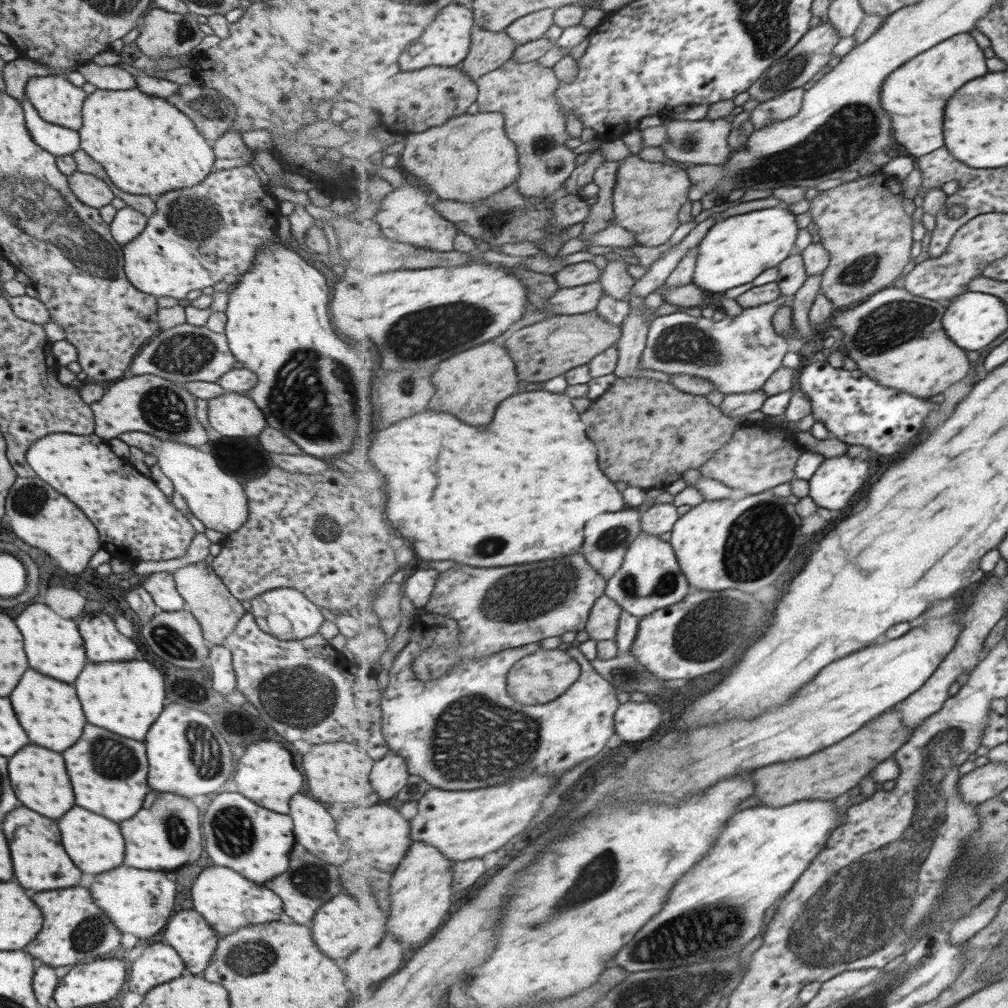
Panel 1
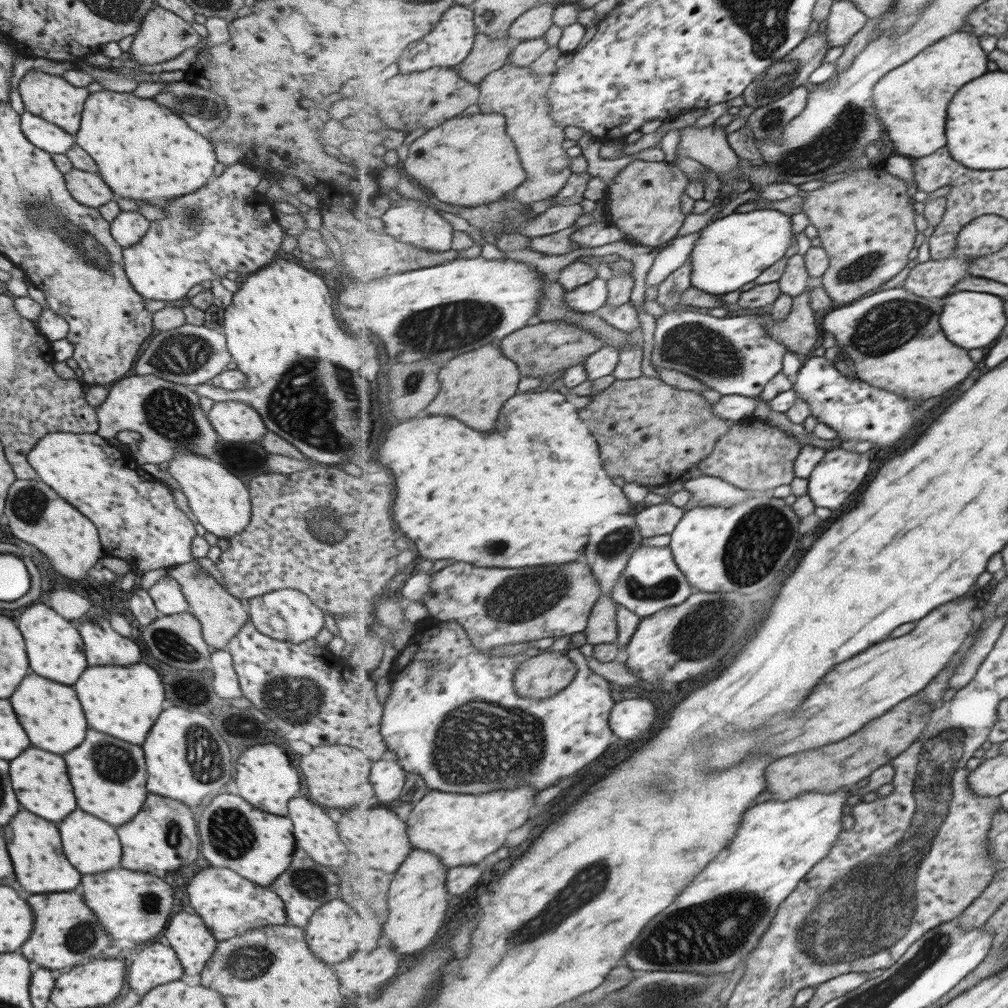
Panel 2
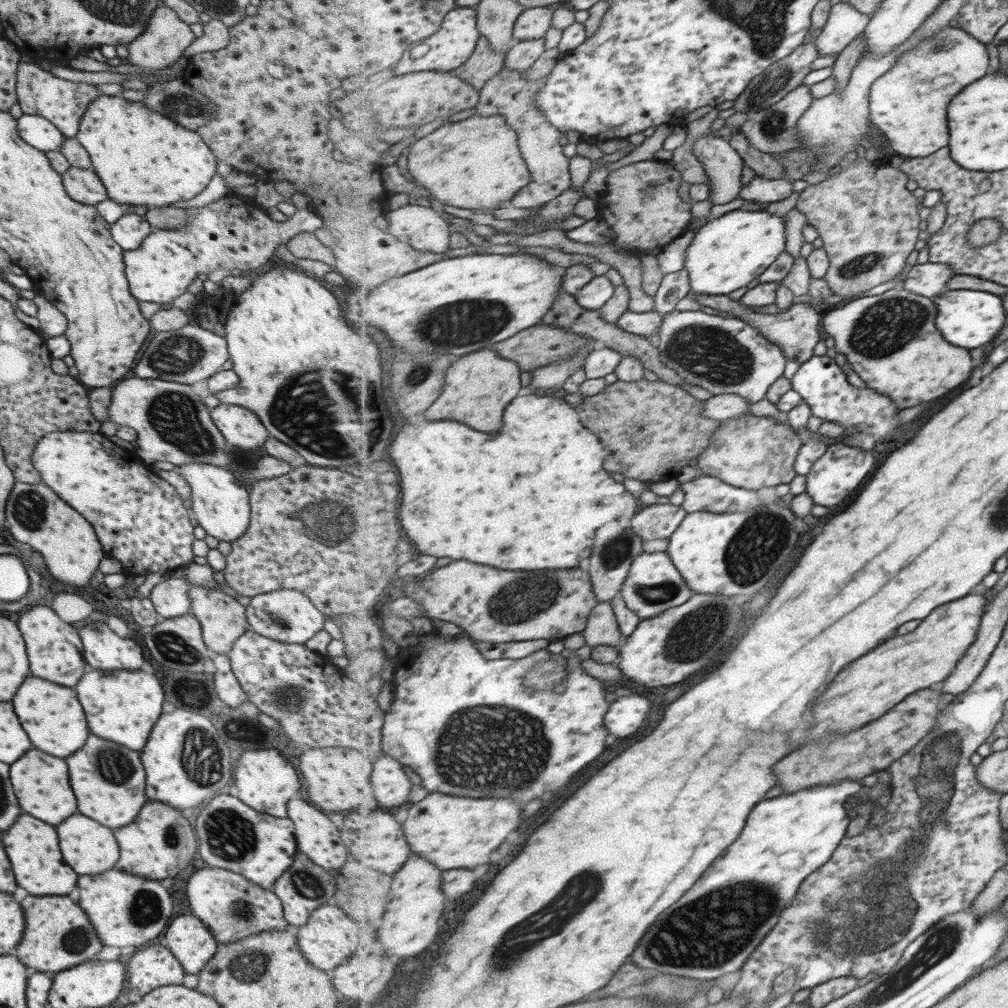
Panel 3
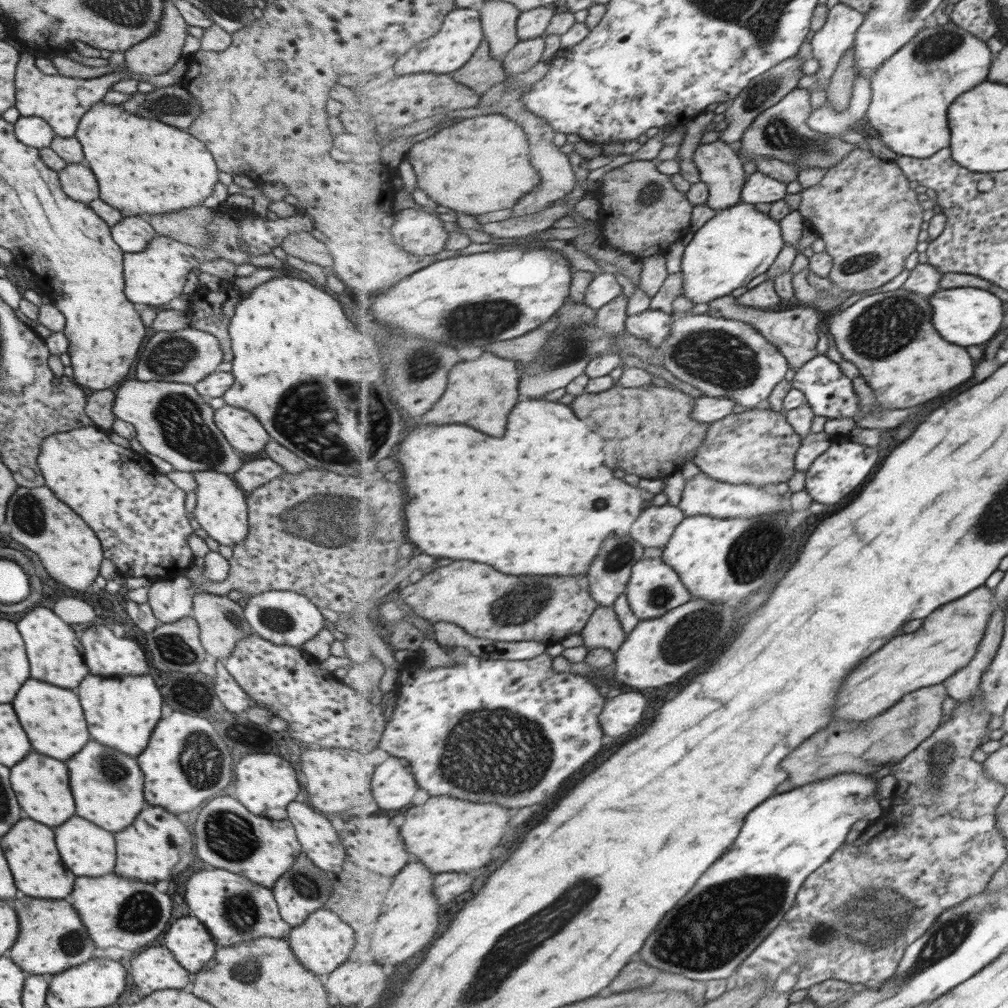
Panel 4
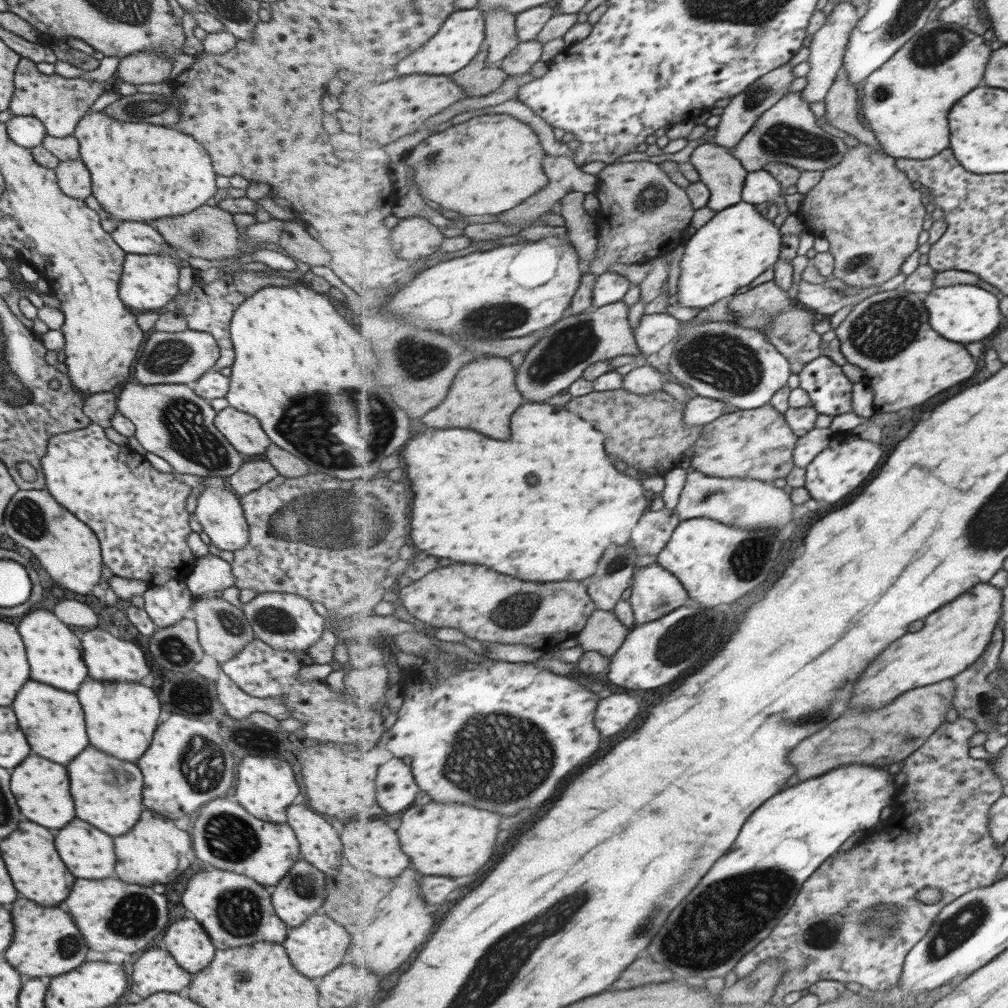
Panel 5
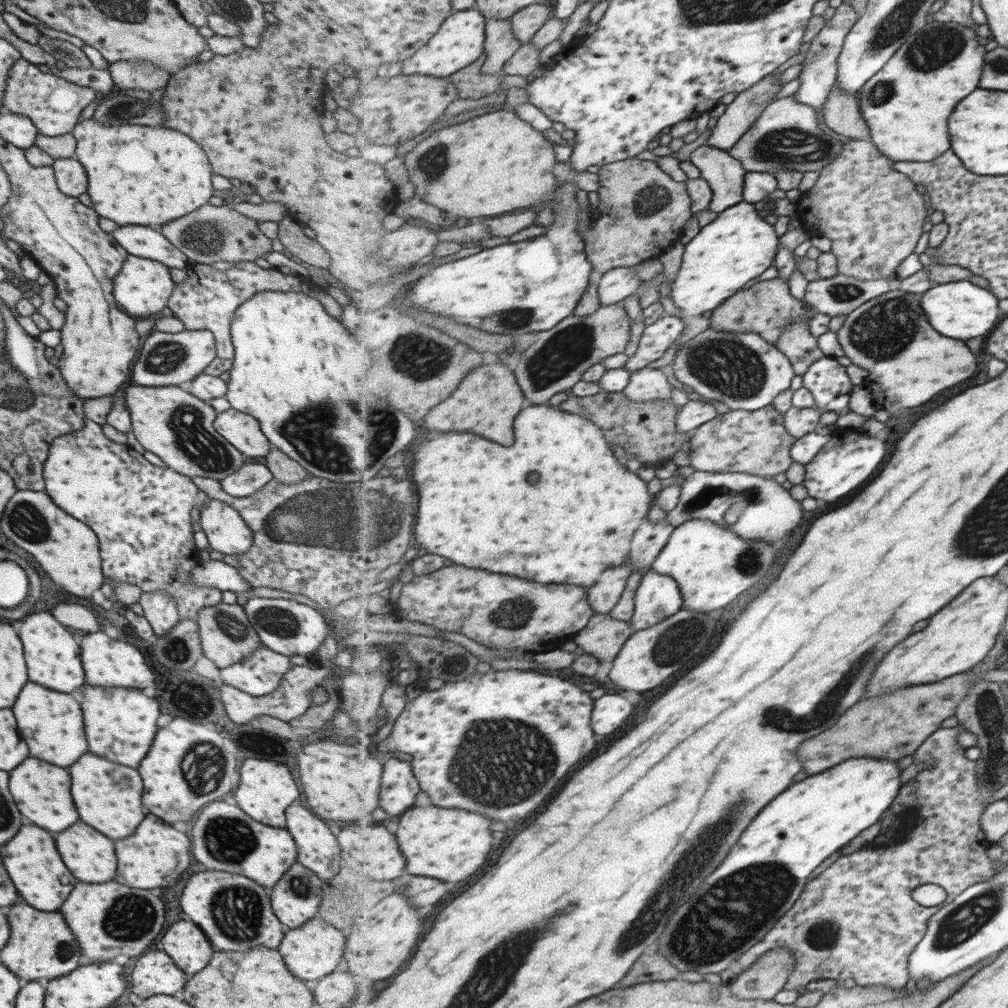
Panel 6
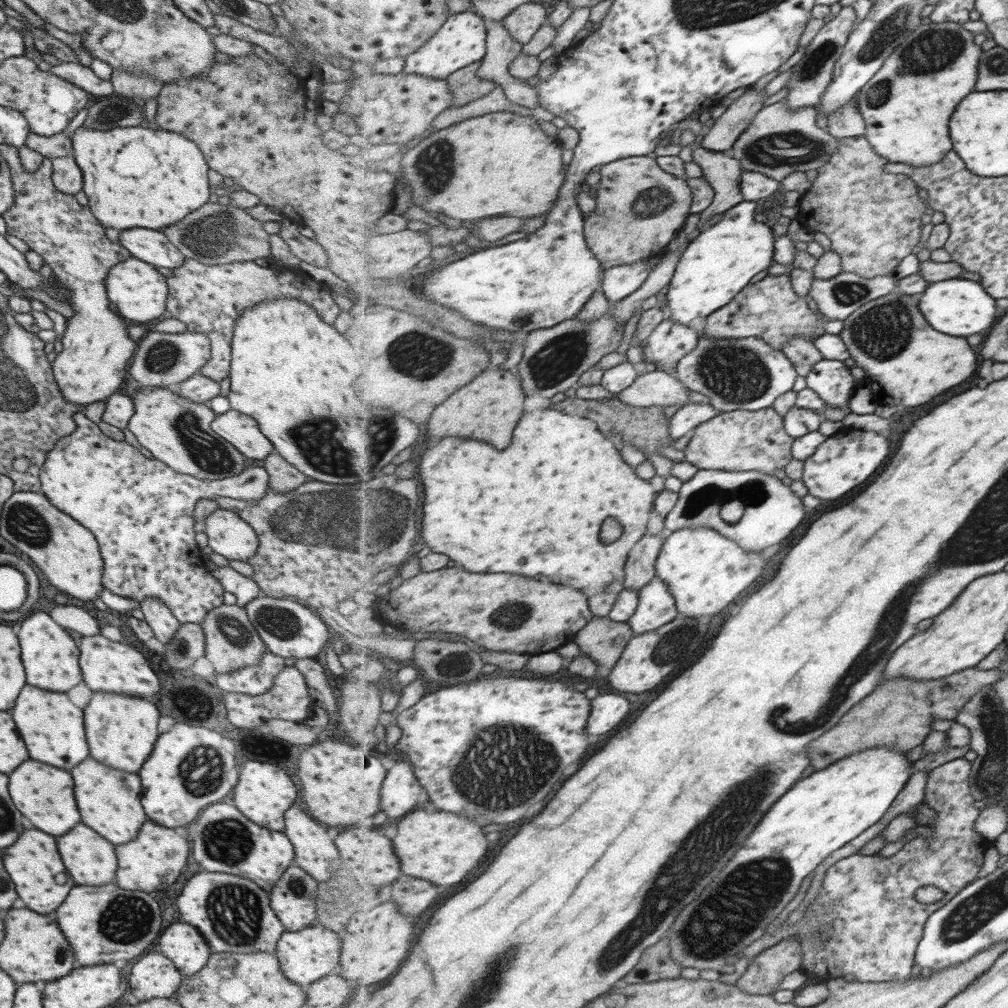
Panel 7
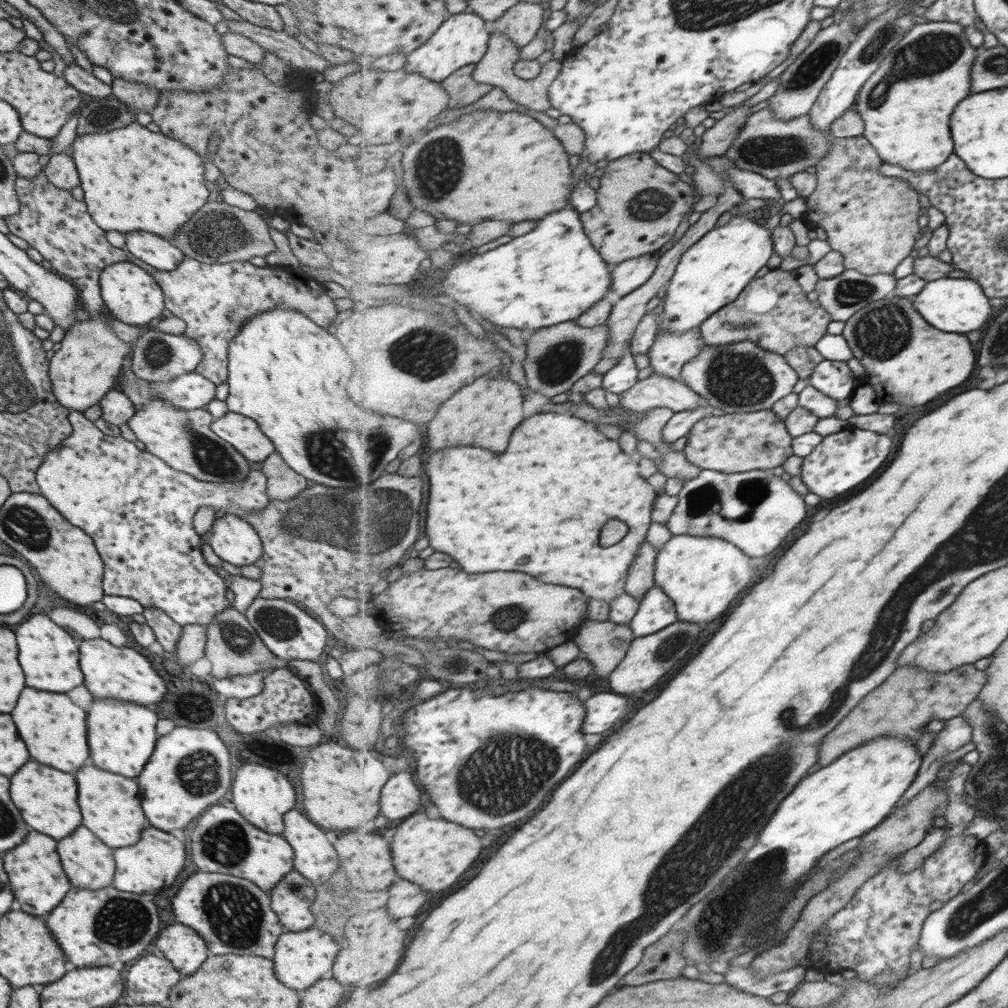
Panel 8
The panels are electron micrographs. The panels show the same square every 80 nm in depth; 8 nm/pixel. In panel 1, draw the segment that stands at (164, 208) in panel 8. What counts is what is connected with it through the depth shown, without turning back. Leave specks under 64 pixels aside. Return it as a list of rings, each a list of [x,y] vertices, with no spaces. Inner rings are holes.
[[[136,86],[127,90],[95,89],[85,97],[80,113],[79,148],[98,162],[112,184],[124,193],[155,198],[170,190],[196,185],[212,169],[214,152],[193,121],[165,99],[147,95]]]

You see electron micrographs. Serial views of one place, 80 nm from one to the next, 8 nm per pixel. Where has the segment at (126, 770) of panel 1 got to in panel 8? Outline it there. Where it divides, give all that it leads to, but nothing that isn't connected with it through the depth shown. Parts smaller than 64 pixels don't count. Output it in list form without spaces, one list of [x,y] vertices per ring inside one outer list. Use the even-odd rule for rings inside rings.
[[[81,766],[73,776],[77,782],[77,804],[83,816],[81,824],[112,849],[135,844],[140,832],[149,826],[140,807],[140,790],[136,779],[123,778],[95,766]]]

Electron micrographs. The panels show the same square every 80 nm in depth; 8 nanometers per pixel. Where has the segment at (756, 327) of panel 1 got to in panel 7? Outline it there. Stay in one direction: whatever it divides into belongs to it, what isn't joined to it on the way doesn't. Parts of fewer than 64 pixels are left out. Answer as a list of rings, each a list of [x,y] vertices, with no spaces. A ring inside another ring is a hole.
[[[701,336],[698,345],[676,366],[677,378],[690,390],[704,394],[720,412],[770,408],[795,386],[798,371],[791,359],[762,338],[716,339]]]

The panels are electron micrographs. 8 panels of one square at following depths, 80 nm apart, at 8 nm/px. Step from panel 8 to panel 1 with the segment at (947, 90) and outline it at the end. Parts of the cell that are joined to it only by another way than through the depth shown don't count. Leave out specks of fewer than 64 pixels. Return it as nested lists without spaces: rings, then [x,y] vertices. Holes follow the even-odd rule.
[[[961,33],[941,42],[933,49],[914,57],[901,66],[883,83],[881,93],[883,108],[893,121],[896,142],[915,158],[935,152],[945,146],[943,142],[943,120],[947,100],[963,84],[989,73],[985,52],[969,33]]]

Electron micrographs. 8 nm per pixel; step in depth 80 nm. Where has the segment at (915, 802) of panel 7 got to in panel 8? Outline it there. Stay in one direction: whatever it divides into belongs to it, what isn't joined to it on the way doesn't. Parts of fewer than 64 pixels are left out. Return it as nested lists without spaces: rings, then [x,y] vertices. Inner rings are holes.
[[[964,715],[946,721],[945,727],[937,734],[937,739],[928,749],[927,756],[924,756],[922,768],[919,769],[915,782],[898,800],[897,807],[913,800],[938,778],[940,768],[947,764],[945,763],[947,754],[959,750],[963,744],[969,744],[972,740],[973,727],[967,722]]]

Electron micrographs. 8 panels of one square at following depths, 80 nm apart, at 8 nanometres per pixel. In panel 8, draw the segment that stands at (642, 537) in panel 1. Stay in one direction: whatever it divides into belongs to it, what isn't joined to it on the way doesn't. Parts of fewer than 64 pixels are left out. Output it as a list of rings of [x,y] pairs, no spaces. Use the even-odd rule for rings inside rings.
[[[656,584],[642,598],[639,610],[629,625],[636,637],[644,637],[666,629],[677,621],[679,617],[675,601]]]

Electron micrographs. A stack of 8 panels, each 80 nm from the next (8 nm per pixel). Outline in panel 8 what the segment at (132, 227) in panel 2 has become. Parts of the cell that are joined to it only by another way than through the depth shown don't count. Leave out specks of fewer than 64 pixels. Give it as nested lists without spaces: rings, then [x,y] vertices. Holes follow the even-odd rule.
[[[140,230],[126,232],[124,243],[126,250],[137,260],[161,272],[173,270],[184,257],[171,242],[150,232]]]

